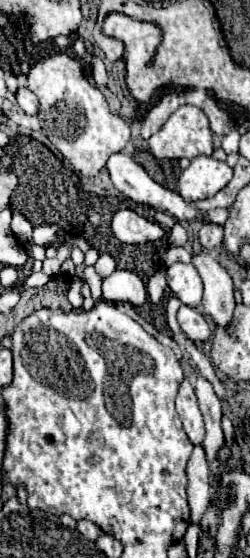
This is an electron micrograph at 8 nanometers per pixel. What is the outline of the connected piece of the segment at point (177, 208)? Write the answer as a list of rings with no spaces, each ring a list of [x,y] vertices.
[[[122,152],[112,154],[106,168],[110,172],[114,186],[122,194],[132,198],[134,202],[152,206],[160,212],[166,212],[172,218],[176,218],[178,222],[192,222],[196,218],[206,222],[206,216],[198,216],[198,212],[192,208],[192,204],[186,202],[184,198],[180,198],[178,192],[172,192],[172,190],[156,184],[144,172],[144,168],[134,162],[134,158],[130,158]]]

